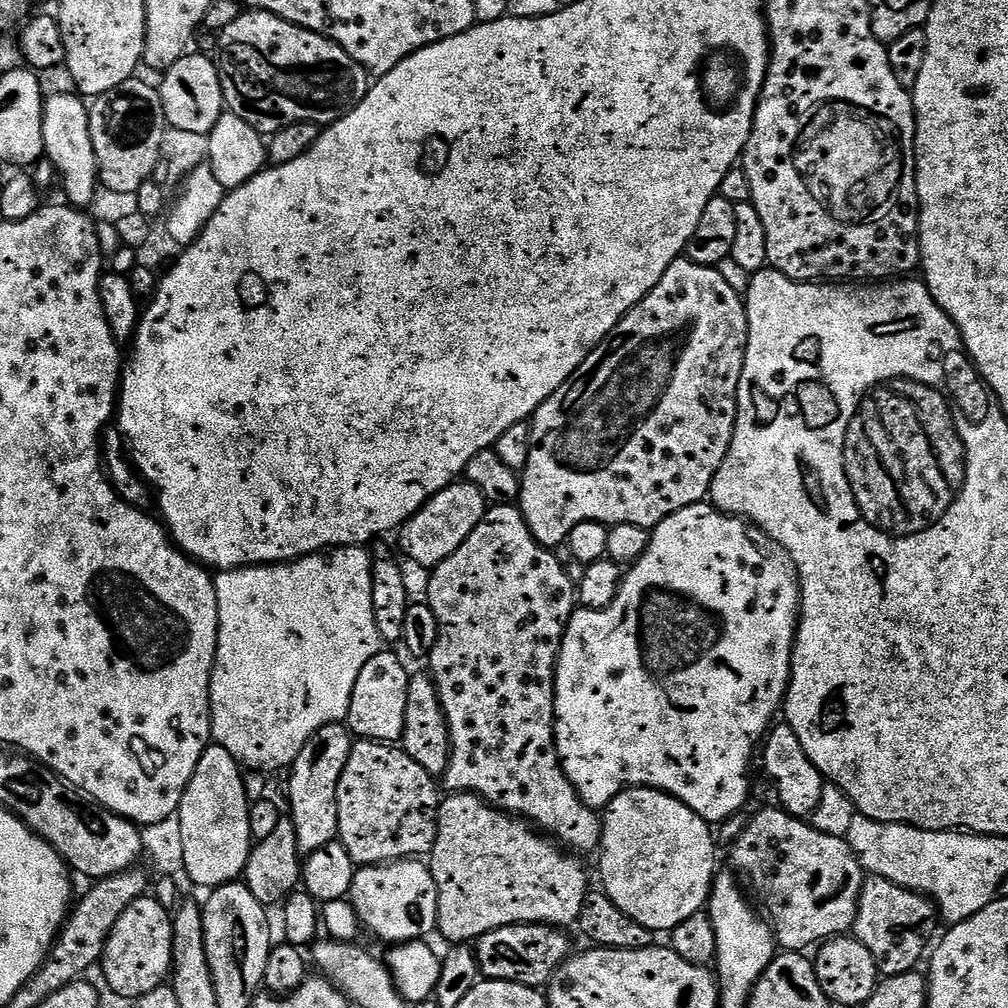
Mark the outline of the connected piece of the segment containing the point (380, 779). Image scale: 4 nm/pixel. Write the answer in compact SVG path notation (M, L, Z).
M357 739L352 746L352 753L346 762L346 770L342 770L342 778L336 787L336 797L338 798L338 826L340 831L338 839L341 844L346 846L350 854L352 863L357 866L366 864L389 864L392 860L406 860L409 858L424 858L431 853L434 842L436 841L436 816L440 812L440 801L442 799L441 789L436 789L437 781L414 758L410 758L403 750L403 747L390 744L379 744L377 740Z

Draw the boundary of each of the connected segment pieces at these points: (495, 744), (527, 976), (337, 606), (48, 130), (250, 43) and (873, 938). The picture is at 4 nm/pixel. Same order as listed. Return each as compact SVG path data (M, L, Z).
M516 504L491 505L470 538L446 562L431 569L426 603L434 610L438 638L426 663L436 684L452 747L443 787L452 794L470 792L502 812L531 822L573 853L595 853L600 847L601 813L582 802L562 770L556 749L556 659L564 631L578 607L577 585L556 555L530 534L530 526L526 526Z
M511 924L482 934L474 944L481 977L543 989L570 955L568 940L564 935L561 929L550 924Z
M364 546L355 548L329 548L323 552L312 552L299 560L287 564L253 564L250 568L220 570L214 576L218 598L218 642L216 661L212 667L212 740L224 747L245 769L260 769L272 774L275 768L291 769L293 762L302 754L306 742L322 726L347 721L350 710L350 694L354 694L354 682L362 674L362 666L382 650L378 634L378 622L374 622L374 601L370 594L372 581L372 558Z
M75 91L56 92L43 101L42 138L44 156L56 167L64 183L63 199L73 208L87 209L98 187L94 142L90 142L89 105Z
M255 10L241 11L238 19L219 33L218 67L227 111L238 114L238 118L246 118L246 122L250 122L250 126L257 128L261 134L271 134L298 122L321 126L333 124L335 120L350 114L350 110L366 98L370 87L367 70L354 62L342 46L274 14Z
M869 875L860 891L860 905L856 911L855 939L861 940L874 954L881 977L913 971L924 952L924 943L938 924L938 909L929 897L898 886L881 876Z

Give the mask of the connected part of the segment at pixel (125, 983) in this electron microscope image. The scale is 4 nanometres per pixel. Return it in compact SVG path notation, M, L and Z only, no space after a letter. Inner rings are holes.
M140 896L122 912L110 932L103 948L100 971L116 996L135 1002L151 990L161 987L169 977L172 967L173 926L172 914L154 896Z

